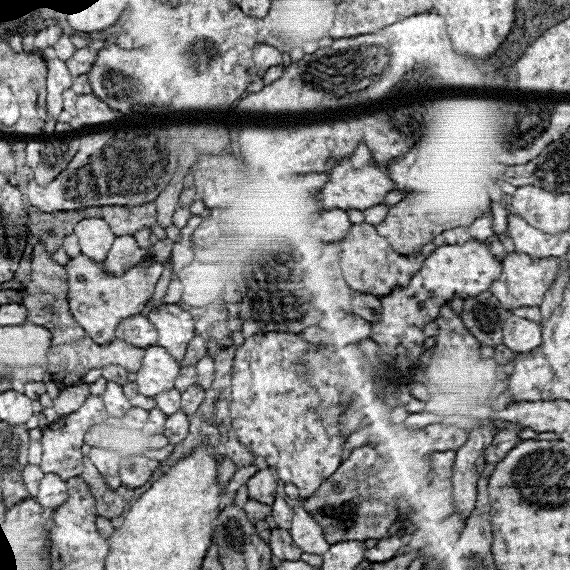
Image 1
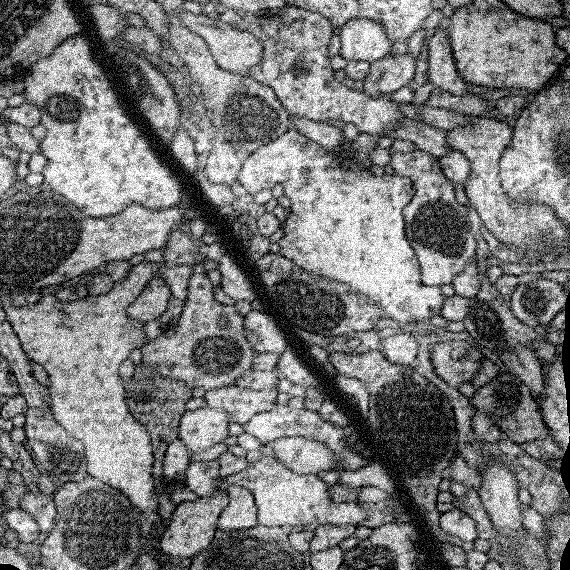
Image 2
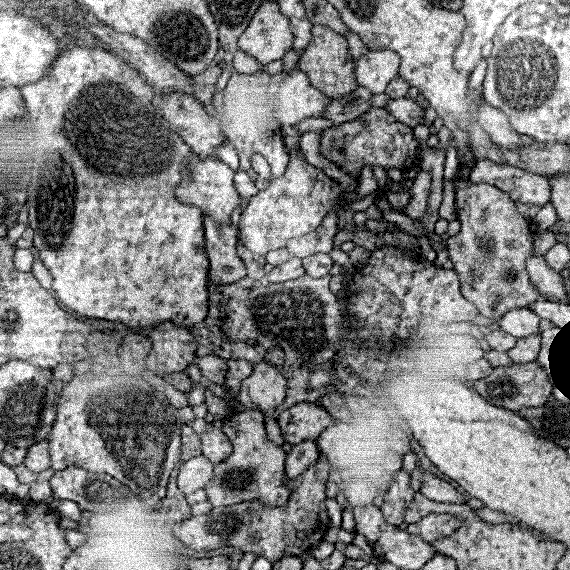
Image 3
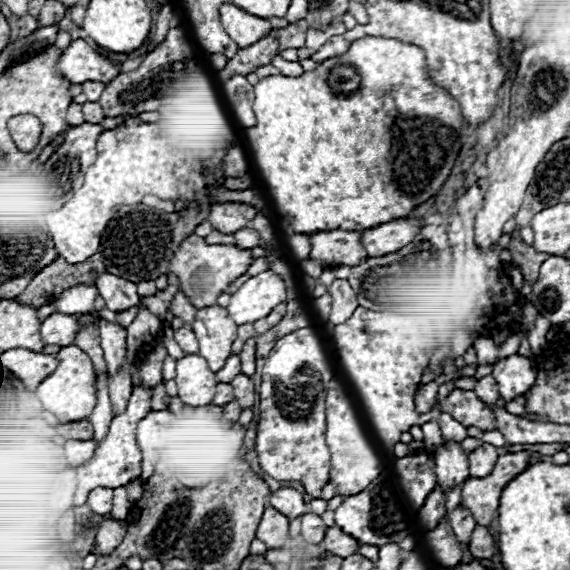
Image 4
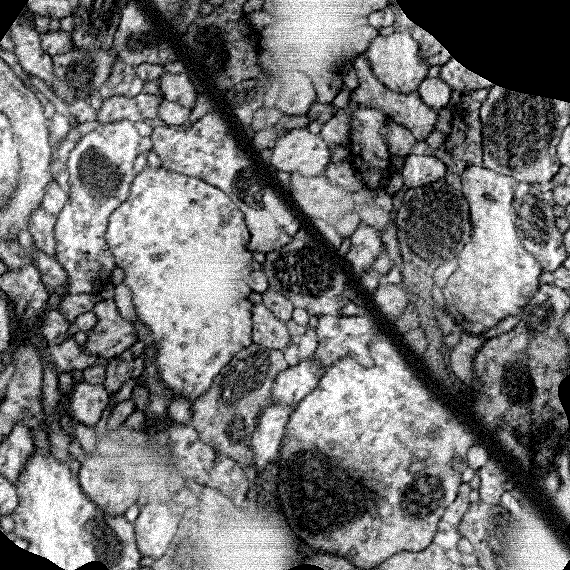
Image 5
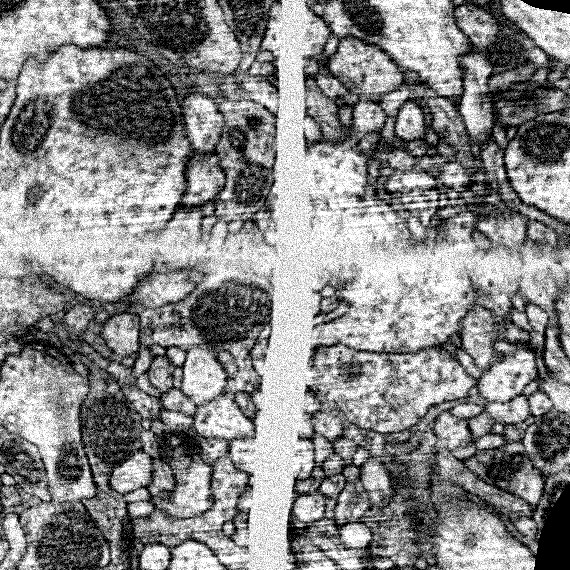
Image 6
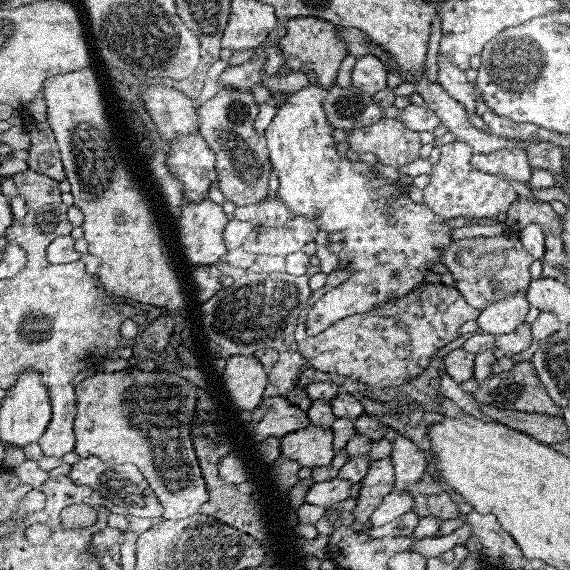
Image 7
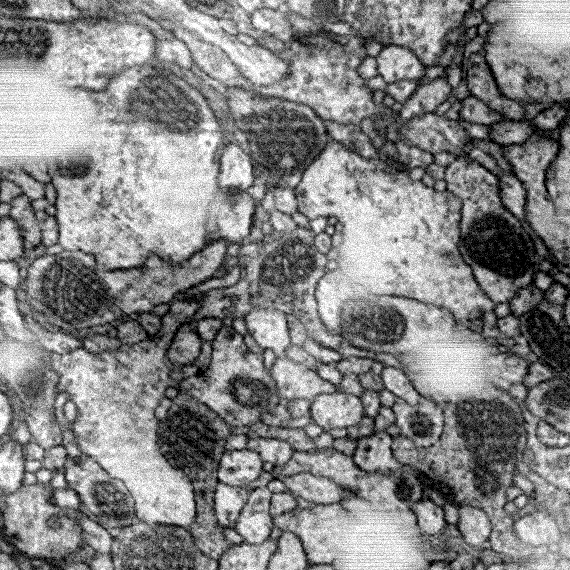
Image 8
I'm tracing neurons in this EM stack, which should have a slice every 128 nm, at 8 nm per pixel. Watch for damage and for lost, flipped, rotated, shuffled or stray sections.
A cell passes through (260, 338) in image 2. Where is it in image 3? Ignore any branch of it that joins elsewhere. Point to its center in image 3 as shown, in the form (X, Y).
(308, 421)

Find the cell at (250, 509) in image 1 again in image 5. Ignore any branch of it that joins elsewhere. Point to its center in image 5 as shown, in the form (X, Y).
(148, 104)

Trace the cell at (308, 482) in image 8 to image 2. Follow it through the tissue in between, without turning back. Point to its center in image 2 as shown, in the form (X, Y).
(301, 455)

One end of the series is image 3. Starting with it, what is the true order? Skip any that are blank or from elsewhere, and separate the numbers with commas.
3, 1, 7, 6, 5, 4, 8, 2

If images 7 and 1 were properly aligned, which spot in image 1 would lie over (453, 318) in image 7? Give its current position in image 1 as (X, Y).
(302, 480)

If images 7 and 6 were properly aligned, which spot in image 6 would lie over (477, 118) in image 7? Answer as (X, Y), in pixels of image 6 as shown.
(491, 192)

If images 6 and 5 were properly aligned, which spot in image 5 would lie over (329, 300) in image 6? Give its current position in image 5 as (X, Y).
(254, 257)

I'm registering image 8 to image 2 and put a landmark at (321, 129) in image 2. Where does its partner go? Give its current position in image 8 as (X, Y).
(368, 145)

